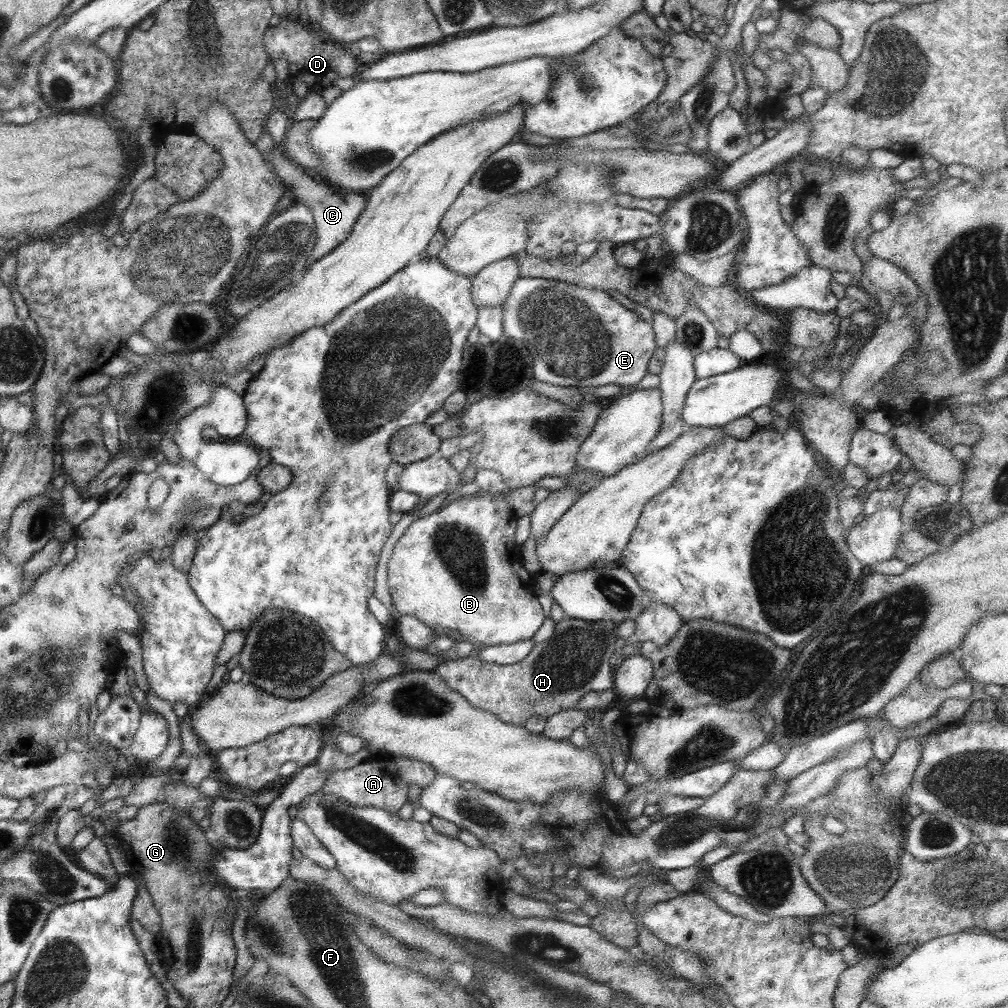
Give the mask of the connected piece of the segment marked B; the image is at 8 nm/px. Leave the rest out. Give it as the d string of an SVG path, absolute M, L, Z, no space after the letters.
M464 491L455 495L455 501L453 496L445 507L416 518L395 542L387 561L386 586L394 616L413 616L433 634L439 628L455 630L476 650L531 639L546 618L537 602L534 578L522 566L520 545L514 541L517 518L502 495L476 496Z

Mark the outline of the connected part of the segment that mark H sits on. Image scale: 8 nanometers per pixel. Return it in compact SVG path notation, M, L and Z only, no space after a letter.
M564 618L555 623L555 629L548 640L535 643L523 660L507 666L499 666L481 661L472 655L454 661L445 661L437 665L434 673L450 688L457 692L470 706L490 712L507 724L524 724L530 716L546 718L557 711L582 707L584 697L591 692L603 691L612 686L613 666L609 666L610 657L614 654L614 642L618 638L615 628L618 624L603 620L586 622Z

